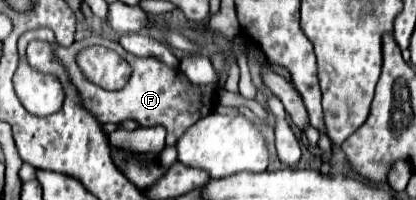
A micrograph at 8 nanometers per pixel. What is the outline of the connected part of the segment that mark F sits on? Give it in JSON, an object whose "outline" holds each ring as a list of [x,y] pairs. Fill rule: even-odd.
{"outline":[[[35,29],[35,31],[27,31],[19,45],[27,45],[29,41],[45,41],[53,47],[53,57],[61,63],[61,65],[67,65],[69,69],[69,81],[71,85],[77,89],[79,93],[79,103],[89,109],[91,113],[95,113],[97,121],[125,121],[125,119],[133,119],[139,123],[139,127],[153,127],[153,125],[165,125],[167,127],[167,141],[165,145],[175,145],[175,141],[185,133],[185,129],[189,129],[195,121],[199,121],[201,117],[207,117],[211,111],[213,111],[213,95],[209,97],[207,91],[217,91],[215,85],[195,85],[191,81],[187,81],[187,77],[183,77],[181,71],[177,69],[169,69],[167,65],[163,65],[159,59],[155,57],[135,57],[123,49],[123,47],[113,41],[113,39],[105,39],[101,35],[91,35],[91,37],[85,37],[85,39],[79,39],[75,41],[71,47],[61,47],[57,45],[53,33],[49,29]],[[89,45],[103,45],[103,47],[109,47],[109,49],[115,49],[117,54],[125,59],[133,73],[131,73],[131,79],[129,83],[119,89],[119,91],[105,91],[97,85],[93,85],[91,81],[87,81],[81,73],[81,69],[77,67],[75,63],[75,57],[81,49],[89,47]]]}

